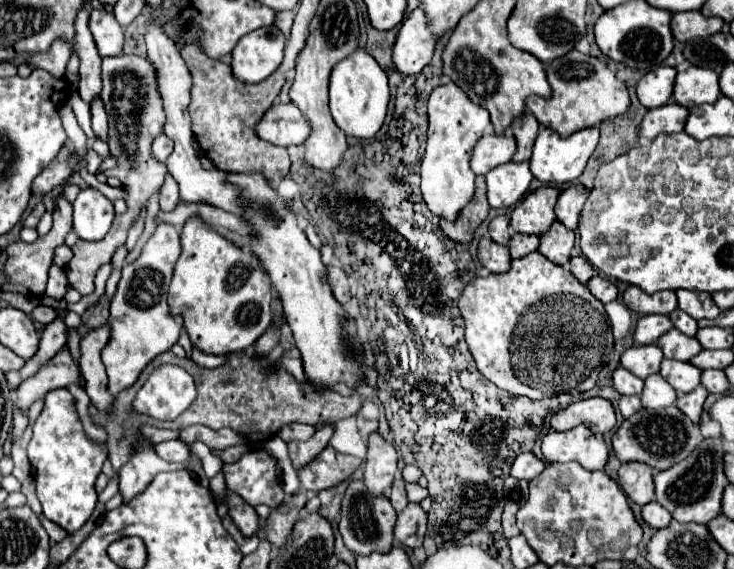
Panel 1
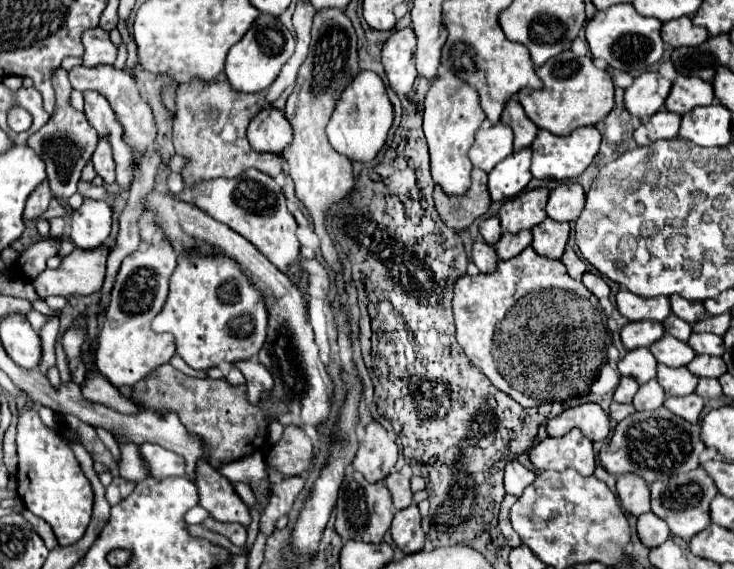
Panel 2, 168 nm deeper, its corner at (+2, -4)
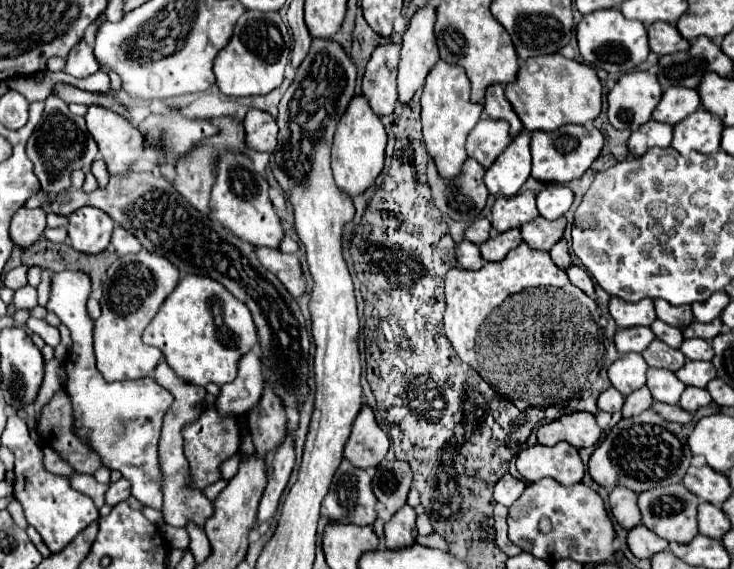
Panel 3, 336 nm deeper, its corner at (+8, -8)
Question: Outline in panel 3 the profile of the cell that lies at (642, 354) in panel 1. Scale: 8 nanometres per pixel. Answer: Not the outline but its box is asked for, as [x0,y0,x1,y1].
[607,353,649,397]

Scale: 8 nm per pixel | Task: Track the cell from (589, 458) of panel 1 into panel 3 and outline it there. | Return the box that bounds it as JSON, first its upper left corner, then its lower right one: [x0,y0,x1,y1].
[517,441,585,487]

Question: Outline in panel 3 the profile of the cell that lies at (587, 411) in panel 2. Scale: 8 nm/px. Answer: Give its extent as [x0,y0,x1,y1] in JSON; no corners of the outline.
[537,411,601,447]

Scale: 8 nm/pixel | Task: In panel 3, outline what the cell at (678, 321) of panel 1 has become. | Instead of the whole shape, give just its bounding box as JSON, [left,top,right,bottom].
[651,319,683,349]

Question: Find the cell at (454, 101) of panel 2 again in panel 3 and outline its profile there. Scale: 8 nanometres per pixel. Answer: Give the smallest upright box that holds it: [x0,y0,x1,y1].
[421,61,483,177]

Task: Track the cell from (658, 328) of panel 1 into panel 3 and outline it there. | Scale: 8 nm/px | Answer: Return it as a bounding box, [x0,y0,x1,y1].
[615,327,655,355]

